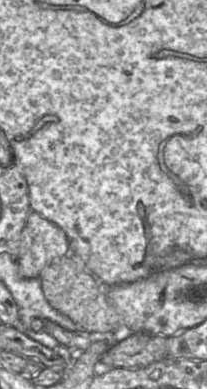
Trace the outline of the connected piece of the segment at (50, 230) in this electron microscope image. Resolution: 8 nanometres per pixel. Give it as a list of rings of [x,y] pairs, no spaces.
[[[31,211],[22,231],[16,258],[20,276],[39,278],[45,267],[69,253],[70,245],[66,233],[54,223]]]

